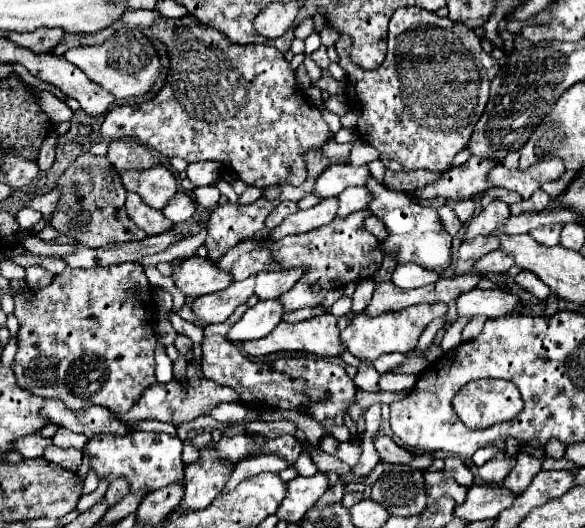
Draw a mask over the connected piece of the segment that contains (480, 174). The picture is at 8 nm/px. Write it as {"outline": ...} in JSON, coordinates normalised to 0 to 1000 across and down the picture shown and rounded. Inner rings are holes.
{"outline":[[[805,297],[795,313],[771,316],[754,331],[754,339],[709,358],[709,373],[716,377],[768,377],[768,381],[788,381],[805,377],[812,369],[829,366],[839,347],[832,343],[832,328],[846,313],[846,305],[826,305],[822,297]]]}

